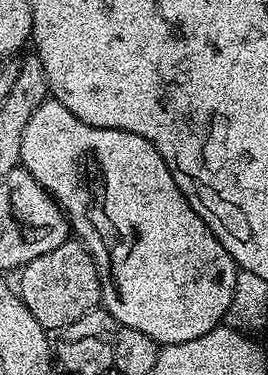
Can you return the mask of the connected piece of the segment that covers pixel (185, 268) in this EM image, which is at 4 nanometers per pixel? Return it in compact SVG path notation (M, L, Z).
M49 100L43 102L38 108L38 112L34 112L30 116L30 124L26 128L26 132L22 132L20 157L24 160L52 158L48 162L49 179L47 178L47 181L44 182L44 187L48 194L55 195L57 193L56 186L52 182L64 186L64 191L58 194L60 208L68 216L71 233L85 246L88 254L94 260L96 271L100 277L100 300L103 309L114 316L117 324L138 328L138 332L146 332L146 336L150 336L160 346L169 346L170 344L182 344L186 340L198 340L198 336L206 336L206 332L210 332L212 327L221 325L225 321L224 313L226 315L229 313L232 297L236 291L236 275L238 273L236 261L226 252L226 248L220 243L218 236L214 236L214 232L210 232L210 228L202 220L202 216L198 216L198 212L194 212L194 208L190 208L186 196L182 196L178 184L174 184L174 176L170 172L170 168L166 168L166 160L162 160L162 156L158 156L158 152L154 148L154 144L150 144L150 140L146 140L142 136L134 136L134 132L125 130L94 128L90 124L78 120L78 116L74 116L74 112L70 112L70 108L62 108L62 104Z

